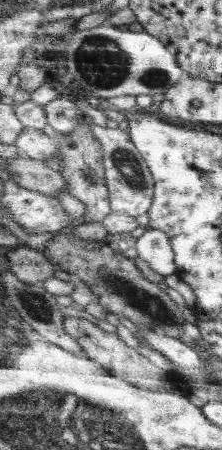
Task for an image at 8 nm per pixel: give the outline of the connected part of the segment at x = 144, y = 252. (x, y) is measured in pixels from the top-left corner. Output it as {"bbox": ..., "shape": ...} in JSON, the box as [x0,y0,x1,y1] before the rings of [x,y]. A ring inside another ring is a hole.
{"bbox":[137,227,179,276],"shape":[[[147,227],[147,231],[137,239],[137,253],[153,271],[163,276],[175,275],[179,271],[176,250],[170,236],[161,229]]]}

